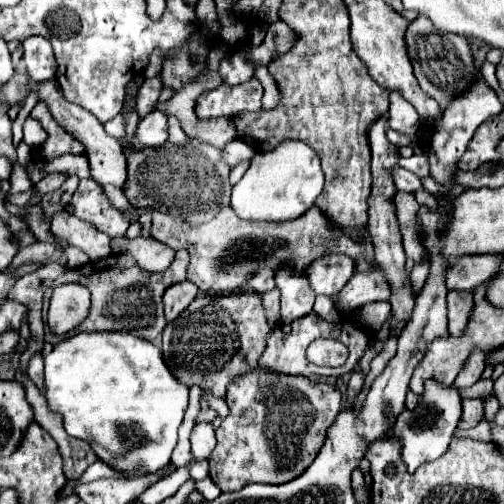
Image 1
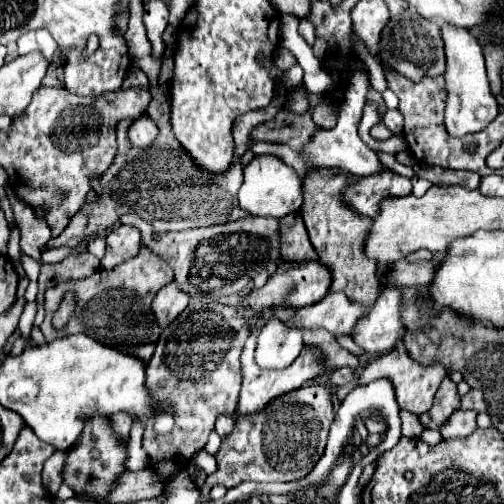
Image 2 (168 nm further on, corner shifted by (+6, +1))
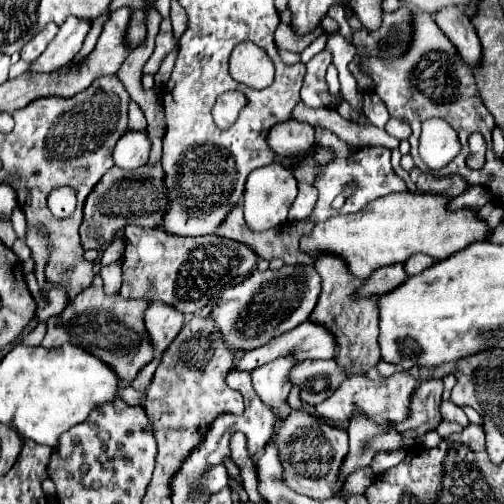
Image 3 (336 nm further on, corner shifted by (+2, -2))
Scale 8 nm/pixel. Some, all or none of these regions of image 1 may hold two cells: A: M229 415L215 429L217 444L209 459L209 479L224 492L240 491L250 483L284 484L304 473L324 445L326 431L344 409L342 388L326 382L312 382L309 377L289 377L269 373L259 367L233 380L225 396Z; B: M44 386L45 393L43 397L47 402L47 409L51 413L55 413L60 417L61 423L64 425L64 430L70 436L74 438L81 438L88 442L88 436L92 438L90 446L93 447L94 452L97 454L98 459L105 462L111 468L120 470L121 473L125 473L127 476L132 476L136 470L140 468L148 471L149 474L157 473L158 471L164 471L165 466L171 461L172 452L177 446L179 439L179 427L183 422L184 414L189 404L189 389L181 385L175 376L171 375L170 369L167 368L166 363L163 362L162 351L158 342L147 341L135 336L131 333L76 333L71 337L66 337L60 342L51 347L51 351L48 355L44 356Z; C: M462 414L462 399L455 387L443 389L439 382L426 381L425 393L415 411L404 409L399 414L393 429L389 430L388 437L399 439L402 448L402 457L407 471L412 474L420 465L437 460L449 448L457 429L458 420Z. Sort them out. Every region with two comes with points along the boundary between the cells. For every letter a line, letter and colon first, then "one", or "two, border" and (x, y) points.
A: one
B: one
C: one

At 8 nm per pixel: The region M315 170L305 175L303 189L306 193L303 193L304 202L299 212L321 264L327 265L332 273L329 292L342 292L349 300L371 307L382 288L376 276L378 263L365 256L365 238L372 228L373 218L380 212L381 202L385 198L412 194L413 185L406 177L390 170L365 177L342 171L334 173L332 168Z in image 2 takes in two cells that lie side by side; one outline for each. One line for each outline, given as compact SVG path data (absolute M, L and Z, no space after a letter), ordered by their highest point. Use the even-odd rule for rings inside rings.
M332 168L315 170L305 175L303 189L306 193L303 193L304 202L299 212L321 264L327 265L332 273L329 292L342 292L349 300L371 307L382 290L376 276L378 263L365 256L365 238L372 228L373 218L354 211L343 201L343 191L355 185L361 177L342 171L334 173Z
M390 170L361 177L355 185L343 191L346 201L354 211L371 218L380 212L380 204L385 198L404 197L412 194L413 185L406 177Z

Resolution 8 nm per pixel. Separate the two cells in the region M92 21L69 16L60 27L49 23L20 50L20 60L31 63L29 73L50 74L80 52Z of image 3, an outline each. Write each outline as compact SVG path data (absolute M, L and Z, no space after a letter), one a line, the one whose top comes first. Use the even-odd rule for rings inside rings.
M69 16L59 27L55 40L46 47L39 59L31 63L29 73L50 74L58 72L61 66L73 60L80 52L84 38L90 32L92 21Z
M47 24L45 28L33 36L28 41L28 44L25 44L22 50L20 50L20 60L23 60L25 63L32 63L34 60L39 59L40 55L46 50L46 47L55 40L58 31L59 26L57 24Z

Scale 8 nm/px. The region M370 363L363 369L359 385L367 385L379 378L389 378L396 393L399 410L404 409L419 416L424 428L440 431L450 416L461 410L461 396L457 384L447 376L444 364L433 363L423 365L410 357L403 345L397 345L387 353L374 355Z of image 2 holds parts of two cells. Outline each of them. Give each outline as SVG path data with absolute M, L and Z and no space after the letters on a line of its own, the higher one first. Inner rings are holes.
M397 345L387 353L374 355L370 363L363 369L359 379L359 385L367 385L379 378L389 378L396 393L396 401L399 410L404 409L416 415L427 413L432 408L434 396L440 388L441 381L447 377L444 364L433 363L423 365L410 357L407 349L403 345Z
M449 376L441 381L440 388L434 396L432 408L427 413L419 415L424 428L440 431L450 416L461 410L461 396L457 384Z

